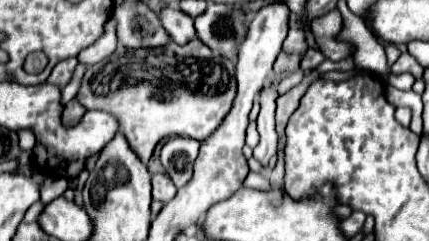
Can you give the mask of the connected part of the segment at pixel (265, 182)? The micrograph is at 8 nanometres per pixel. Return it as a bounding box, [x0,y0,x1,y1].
[243,172,271,190]

